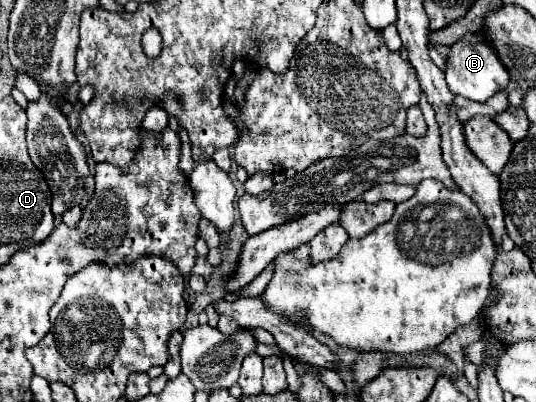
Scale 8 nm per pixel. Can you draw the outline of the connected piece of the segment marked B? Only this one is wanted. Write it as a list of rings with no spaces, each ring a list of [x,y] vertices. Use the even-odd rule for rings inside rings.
[[[476,31],[476,33],[464,35],[462,39],[458,39],[458,43],[450,47],[446,83],[454,95],[462,95],[470,101],[484,103],[494,93],[504,91],[508,87],[510,75],[508,75],[508,69],[502,65],[502,61],[498,59],[498,53],[486,41],[486,35],[482,31]]]

